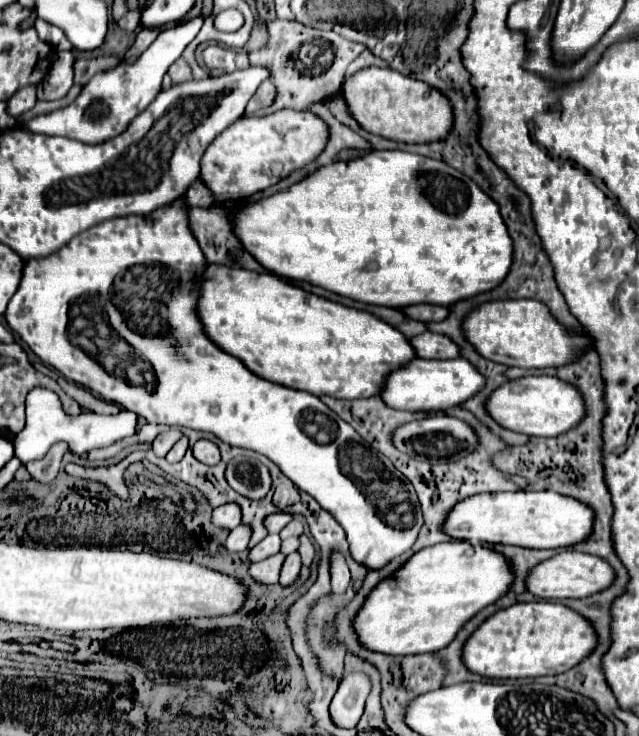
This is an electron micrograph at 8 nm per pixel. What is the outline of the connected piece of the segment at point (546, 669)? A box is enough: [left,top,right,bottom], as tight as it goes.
[464,602,596,678]

